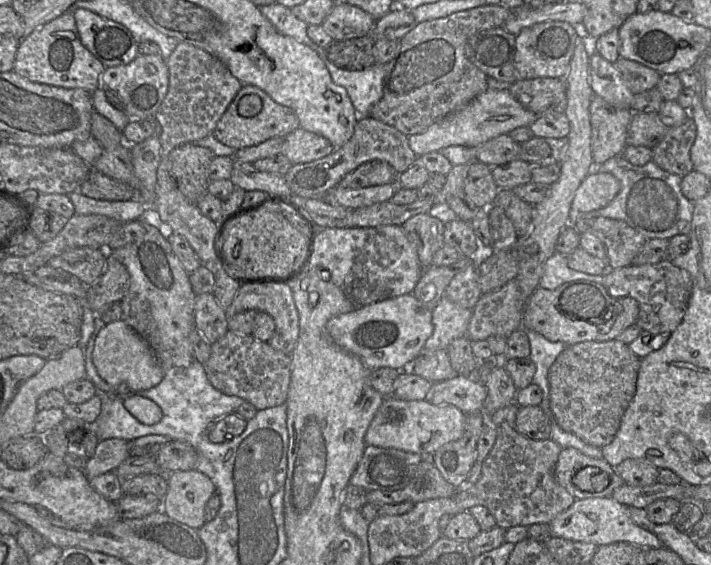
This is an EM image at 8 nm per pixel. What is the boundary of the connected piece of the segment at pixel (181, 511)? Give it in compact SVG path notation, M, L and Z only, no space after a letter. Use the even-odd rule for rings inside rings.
M195 469L163 474L166 474L168 489L162 499L162 511L198 530L206 522L204 510L210 497L216 494L215 485L207 475Z

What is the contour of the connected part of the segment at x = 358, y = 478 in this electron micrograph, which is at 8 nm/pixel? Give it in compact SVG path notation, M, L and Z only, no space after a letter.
M366 446L349 484L366 491L403 489L424 458L429 457L394 448Z

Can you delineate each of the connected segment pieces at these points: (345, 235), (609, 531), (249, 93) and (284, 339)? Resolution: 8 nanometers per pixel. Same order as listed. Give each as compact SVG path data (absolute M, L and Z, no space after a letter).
M402 226L319 228L308 255L310 270L329 273L329 281L339 287L357 307L411 294L424 269L416 245Z
M611 496L576 499L567 510L550 522L552 536L591 543L598 547L615 542L627 542L643 549L664 547L653 532L637 526L631 520L628 507Z
M244 85L218 121L213 136L224 145L240 150L275 137L285 137L300 128L296 113L275 102L266 92L253 85Z
M285 283L241 285L231 305L226 309L226 316L229 320L236 314L249 310L266 312L274 319L275 332L267 343L275 350L291 355L299 337L299 314L289 285Z

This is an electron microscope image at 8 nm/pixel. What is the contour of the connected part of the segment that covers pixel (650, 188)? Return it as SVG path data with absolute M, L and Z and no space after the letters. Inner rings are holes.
M622 155L614 156L602 164L595 164L591 172L612 174L619 180L621 189L606 207L584 213L580 217L602 216L622 220L641 233L646 240L669 239L689 233L694 203L681 192L682 177L661 169L652 161L643 166L632 165Z

